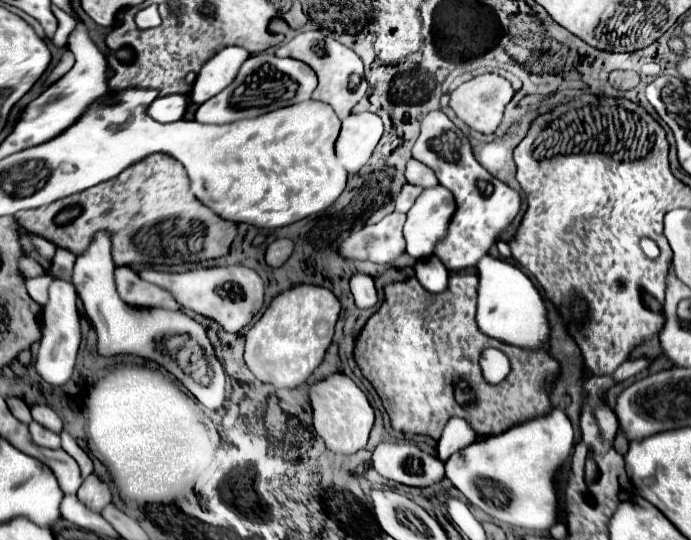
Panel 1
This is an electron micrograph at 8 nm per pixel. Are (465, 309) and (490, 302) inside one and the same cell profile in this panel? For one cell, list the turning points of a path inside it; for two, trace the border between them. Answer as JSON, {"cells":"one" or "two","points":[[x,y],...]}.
{"cells":"two","points":[[478,274],[476,319],[479,328],[482,330],[482,333],[491,338],[496,338],[498,341],[506,342],[513,346],[520,346],[520,348]]}

